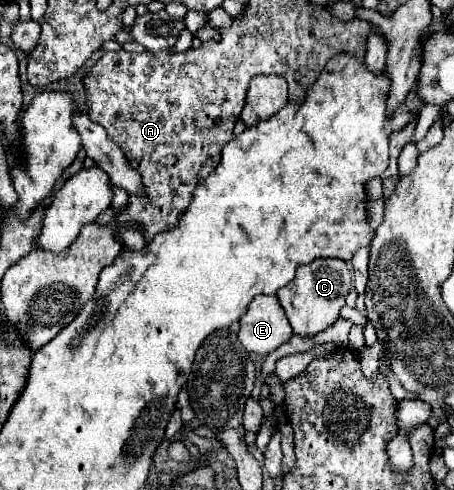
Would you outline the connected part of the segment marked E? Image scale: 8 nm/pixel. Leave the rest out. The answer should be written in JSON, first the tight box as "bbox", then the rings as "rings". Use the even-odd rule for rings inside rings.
{"bbox":[239,295,293,355],"rings":[[[257,295],[241,317],[239,341],[249,353],[269,355],[293,337],[277,295]]]}

